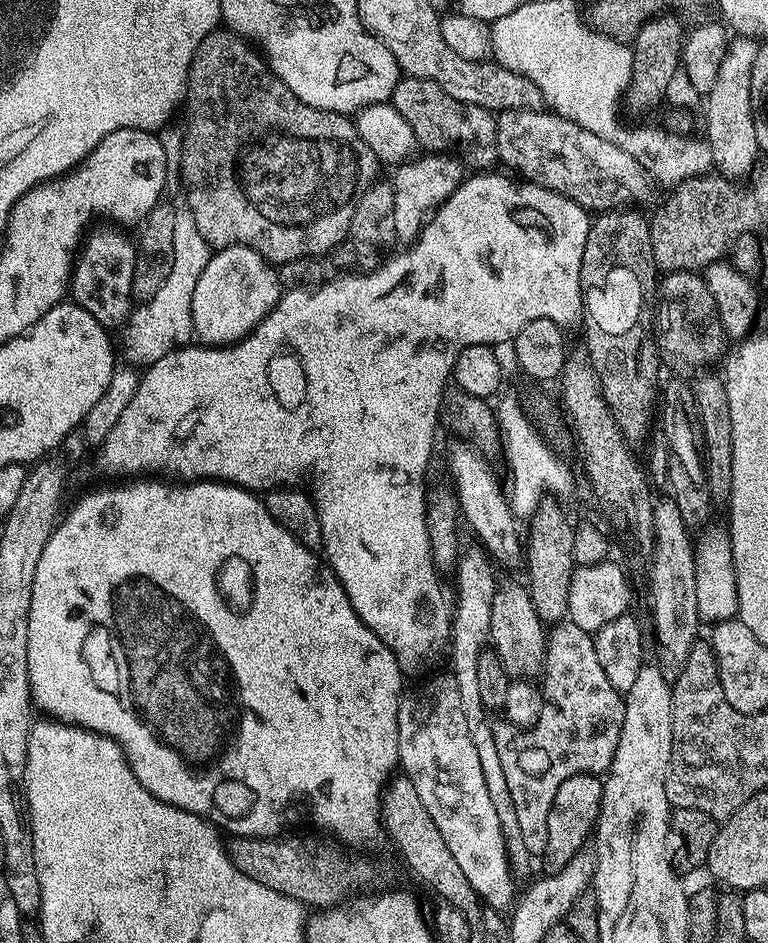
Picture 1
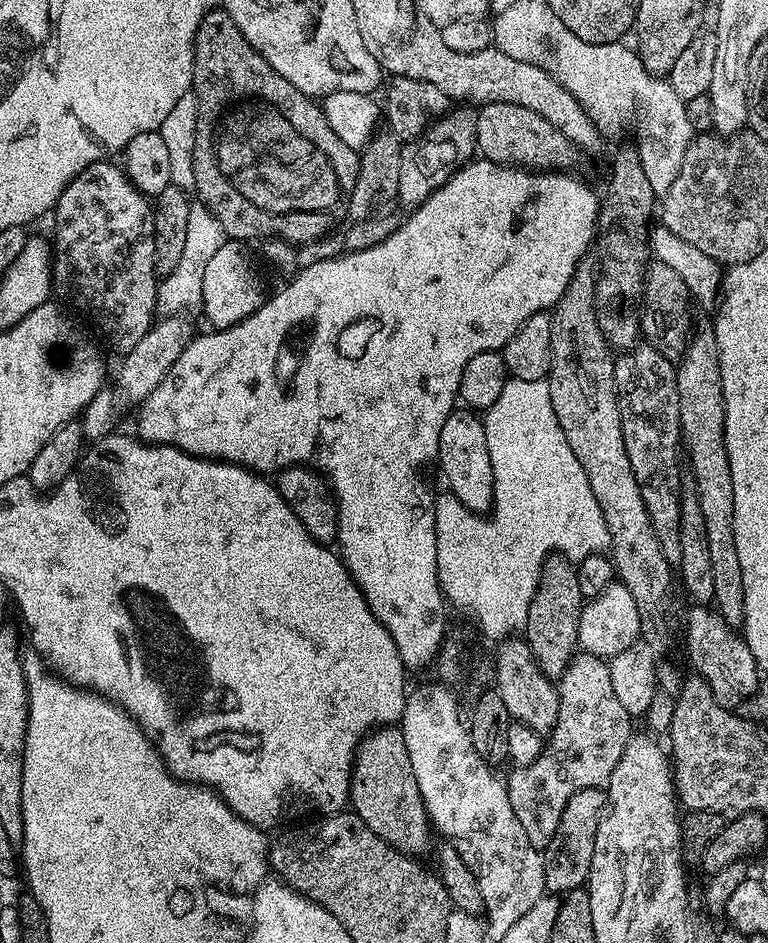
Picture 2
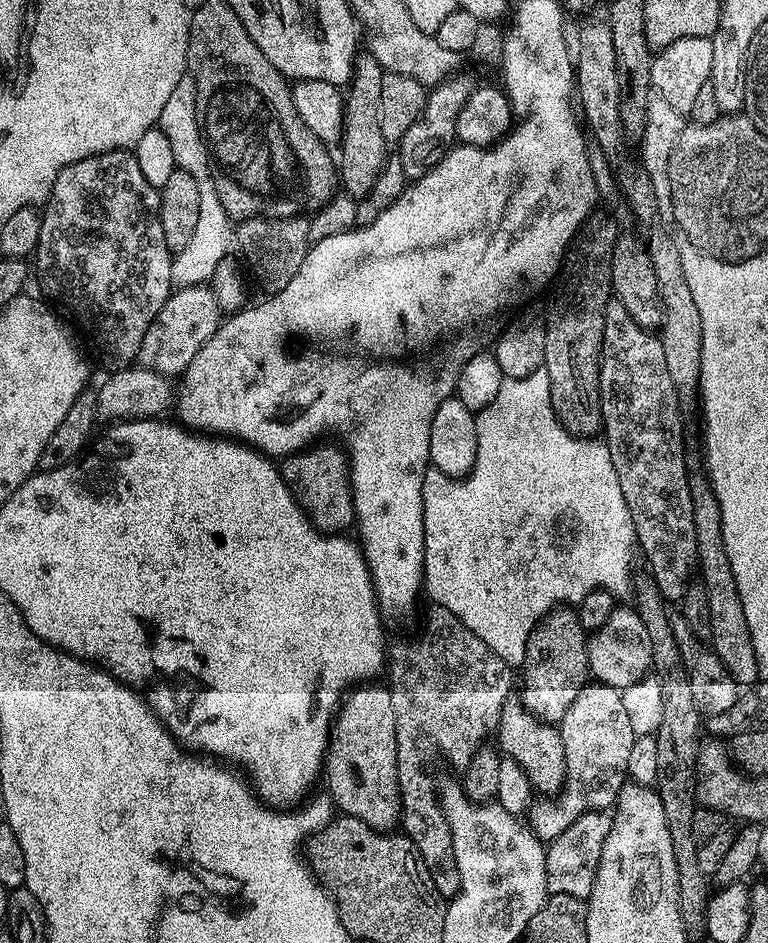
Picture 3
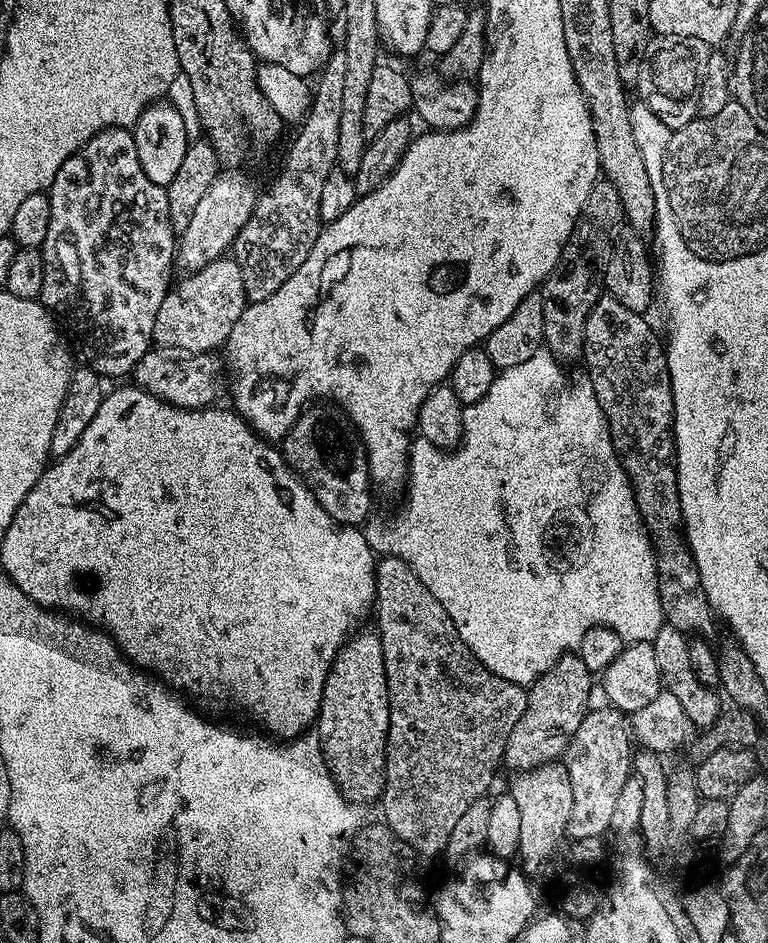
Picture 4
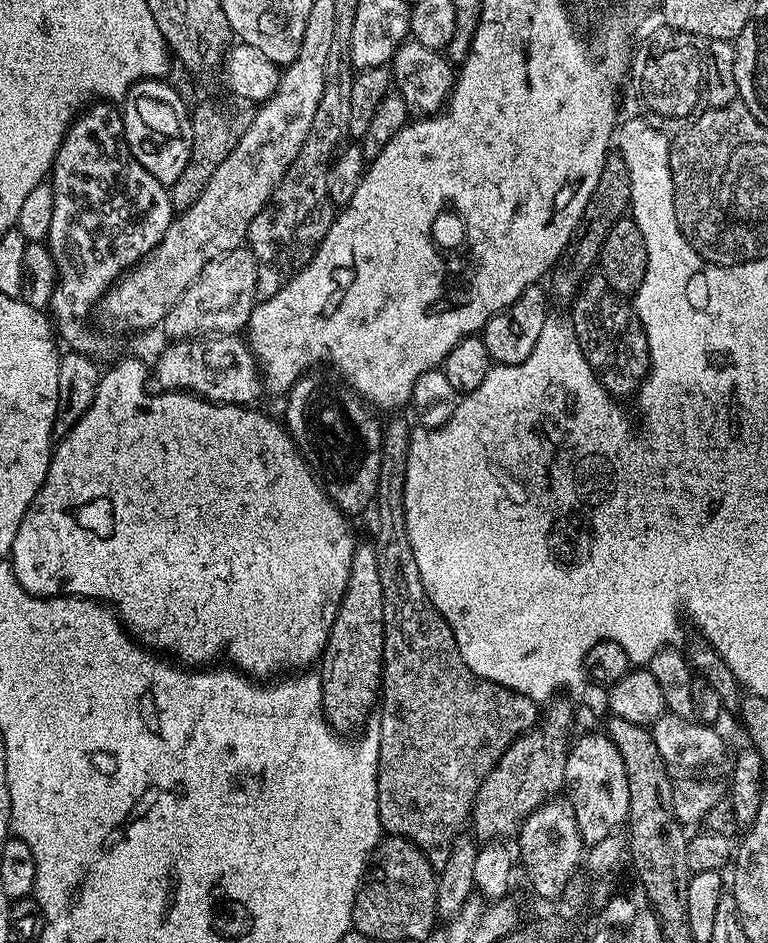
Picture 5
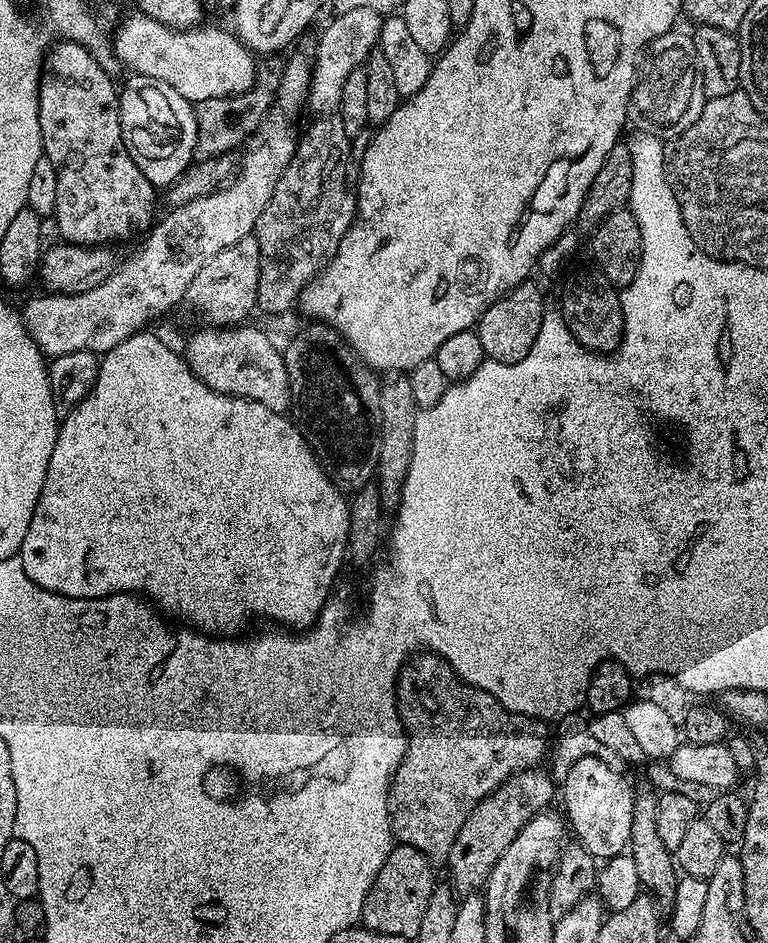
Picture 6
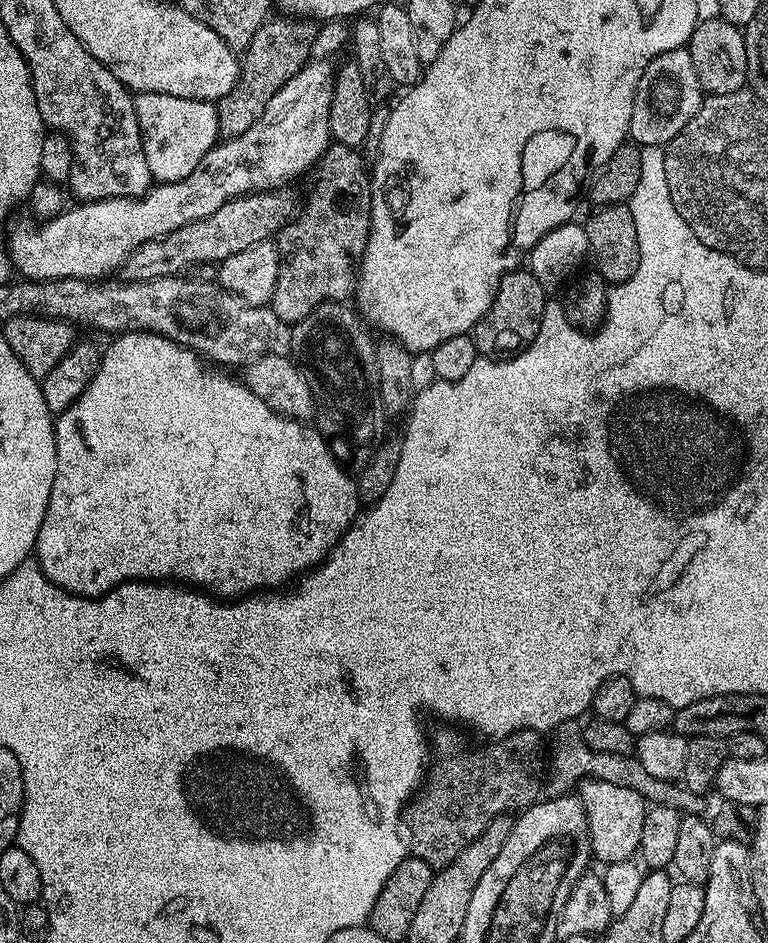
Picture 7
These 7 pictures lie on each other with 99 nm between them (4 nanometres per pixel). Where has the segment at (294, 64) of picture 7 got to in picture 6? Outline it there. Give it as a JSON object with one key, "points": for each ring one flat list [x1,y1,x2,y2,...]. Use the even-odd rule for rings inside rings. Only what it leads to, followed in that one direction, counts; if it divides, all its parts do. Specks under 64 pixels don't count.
{"points":[[261,63,256,69,256,80,248,92,195,101,196,121,198,122,195,155,197,161,216,160,220,156,235,153,235,148,239,149,255,133,257,126,264,121,268,107,272,105,273,95,280,85,281,71,279,63]]}

